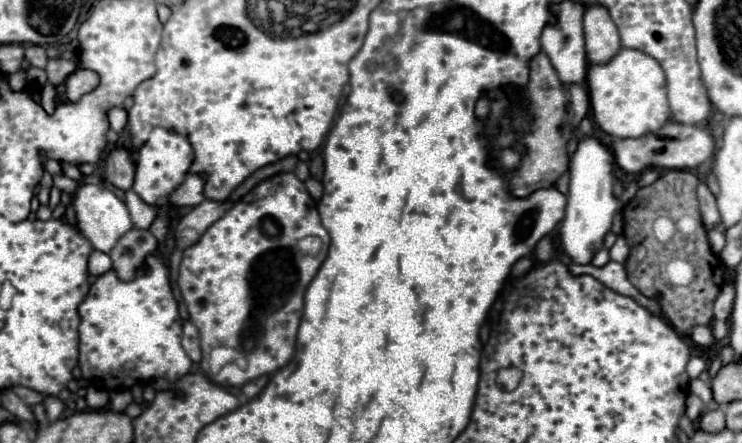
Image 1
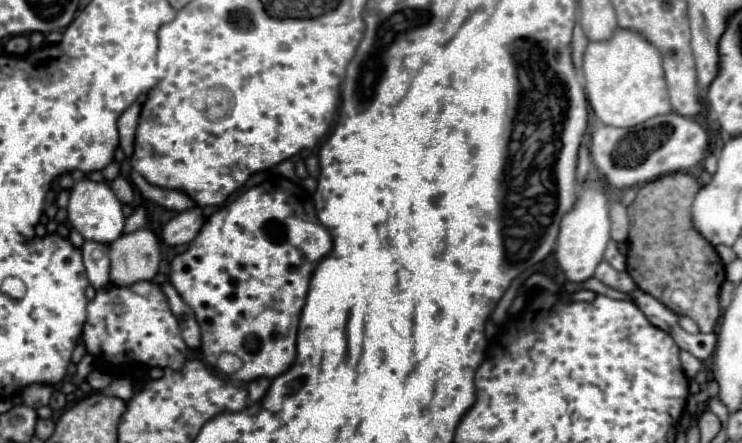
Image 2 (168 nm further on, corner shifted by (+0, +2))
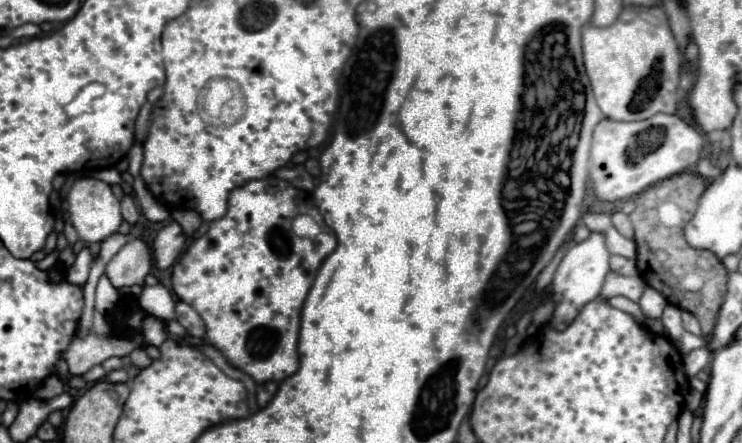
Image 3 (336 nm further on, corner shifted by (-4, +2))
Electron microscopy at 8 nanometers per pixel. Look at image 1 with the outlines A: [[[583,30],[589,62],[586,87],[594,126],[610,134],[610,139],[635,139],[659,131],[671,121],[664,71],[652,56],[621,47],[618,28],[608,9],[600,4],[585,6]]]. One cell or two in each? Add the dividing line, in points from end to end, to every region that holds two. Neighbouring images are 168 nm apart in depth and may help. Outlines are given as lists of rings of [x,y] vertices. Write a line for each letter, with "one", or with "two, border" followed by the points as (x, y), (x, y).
A: two, border (621, 47), (604, 63), (589, 65)

